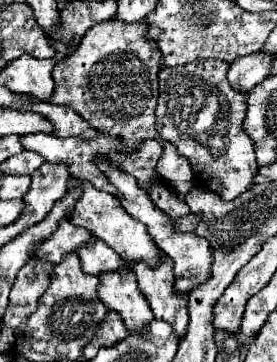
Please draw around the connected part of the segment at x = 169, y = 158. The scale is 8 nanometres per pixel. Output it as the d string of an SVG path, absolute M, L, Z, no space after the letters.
M107 19L95 23L75 53L61 59L53 69L55 91L49 103L73 107L91 127L107 135L117 135L125 141L125 149L133 151L143 139L157 139L163 145L163 155L157 165L157 173L171 183L171 187L185 195L193 187L191 165L185 157L173 151L173 145L159 139L155 129L155 105L157 105L157 73L161 67L161 51L157 43L147 39L149 23L127 23L121 19Z

